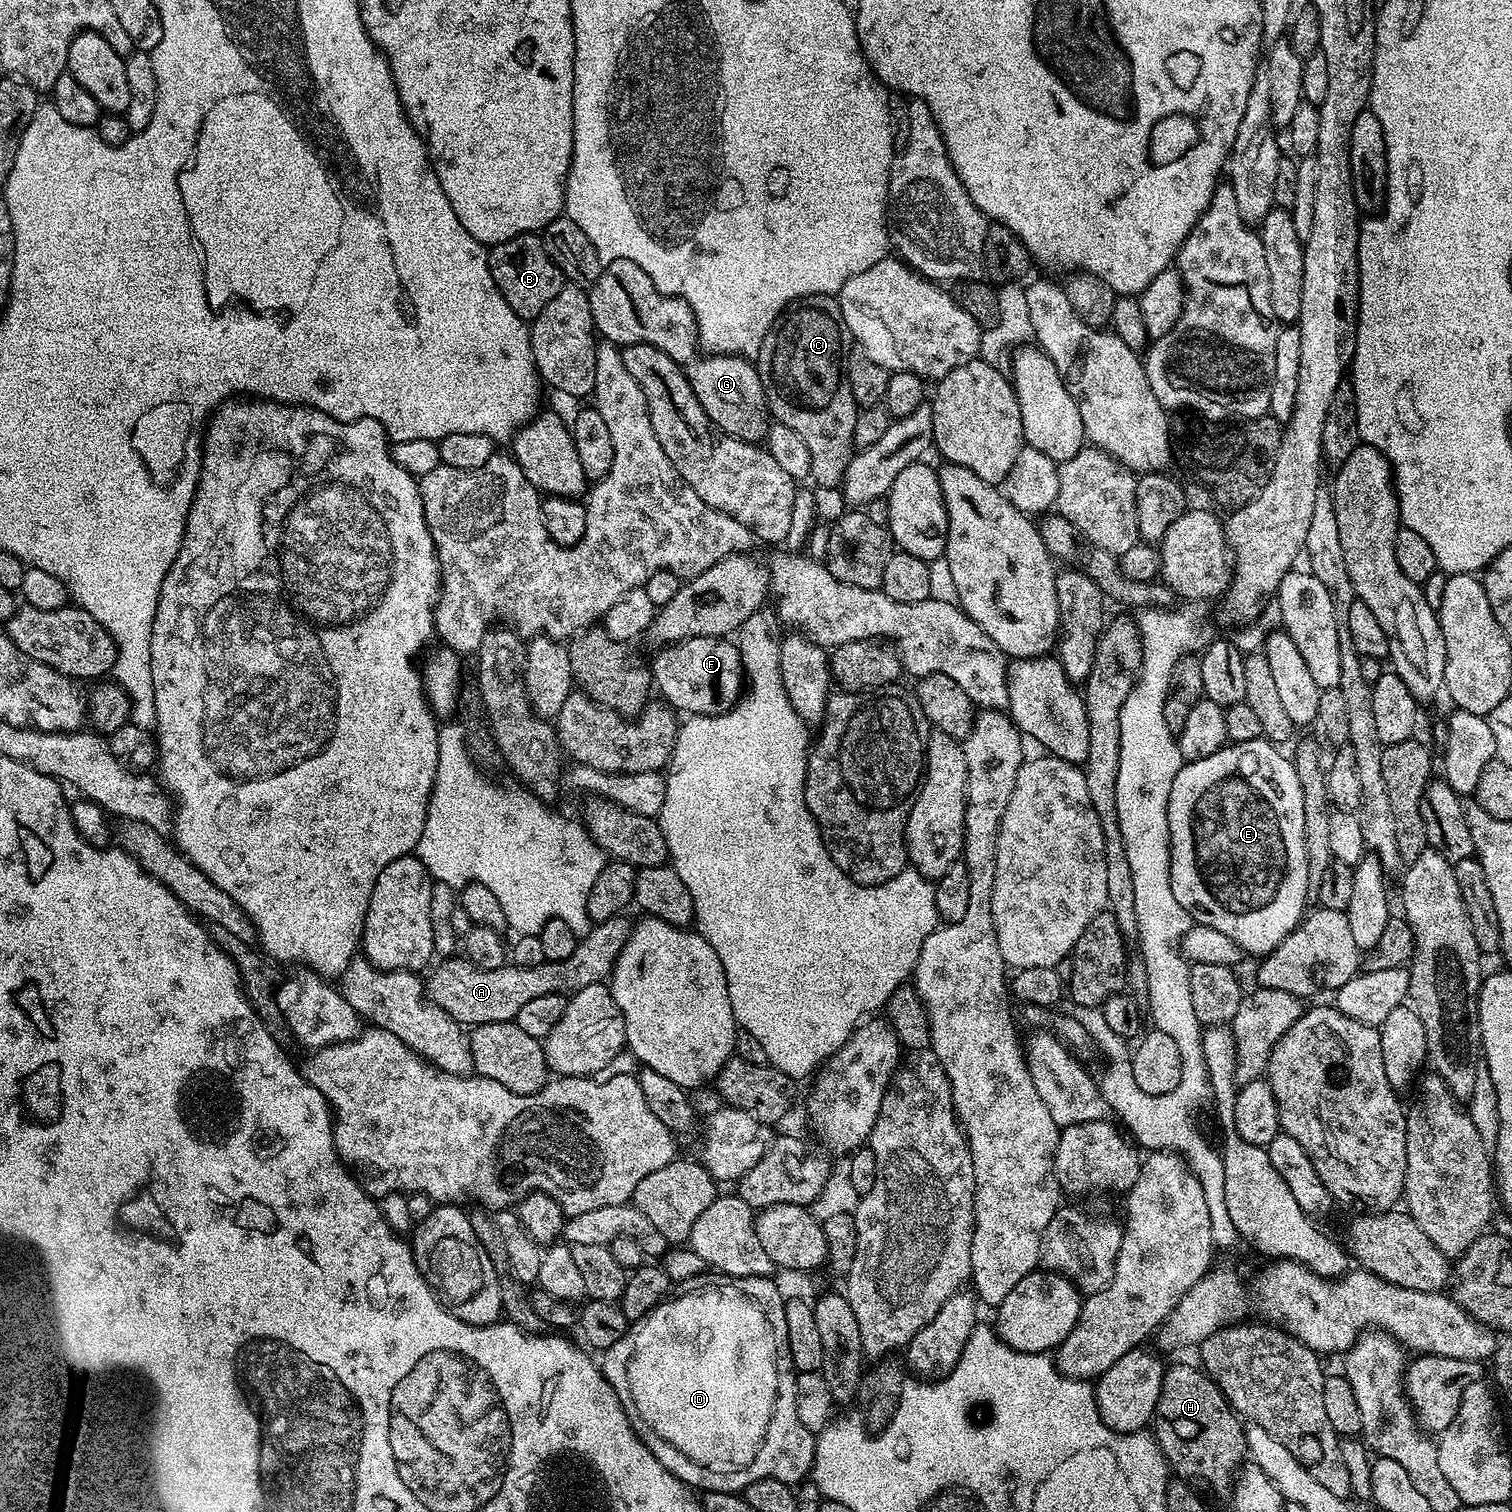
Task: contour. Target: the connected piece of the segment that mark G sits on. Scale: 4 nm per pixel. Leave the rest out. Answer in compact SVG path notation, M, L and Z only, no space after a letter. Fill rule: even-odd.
M629 260L607 261L587 293L592 322L607 343L617 346L649 344L670 354L688 375L690 386L714 427L749 442L760 442L767 437L770 413L761 373L759 376L752 365L755 363L743 356L701 354L696 319L685 300L662 295L650 274Z

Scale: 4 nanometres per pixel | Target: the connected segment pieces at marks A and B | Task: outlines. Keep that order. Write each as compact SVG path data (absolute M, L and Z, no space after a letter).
M621 914L593 923L592 929L577 939L576 949L570 958L549 960L533 968L520 968L511 962L505 963L502 968L479 968L467 958L441 959L436 973L427 977L426 995L464 1026L515 1021L518 1010L542 994L571 994L586 986L605 983L611 977L616 959L622 954L622 946L626 946L632 933L632 924L626 917Z
M536 234L515 236L501 244L491 245L488 265L502 298L510 302L510 310L514 310L514 314L521 316L525 322L535 320L546 302L550 302L550 298L554 298L554 294L558 294L566 283L559 266L544 249L543 239Z

